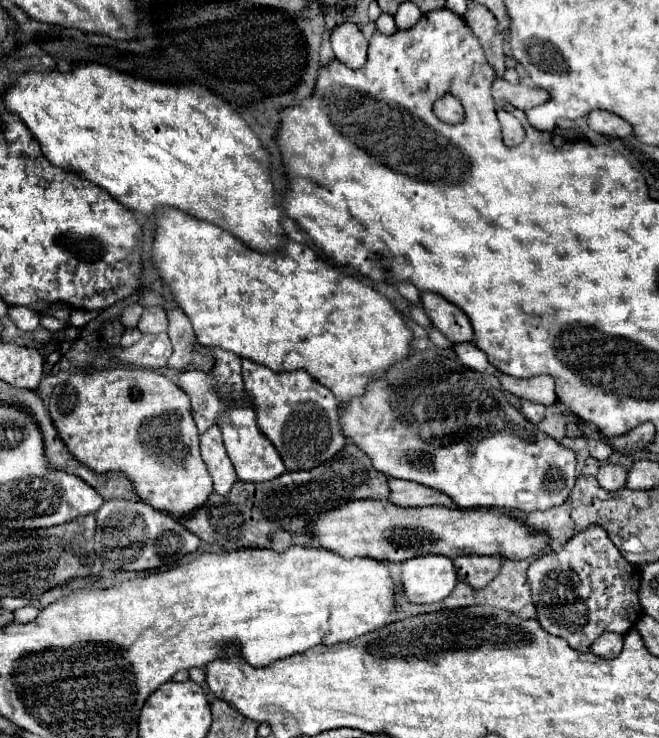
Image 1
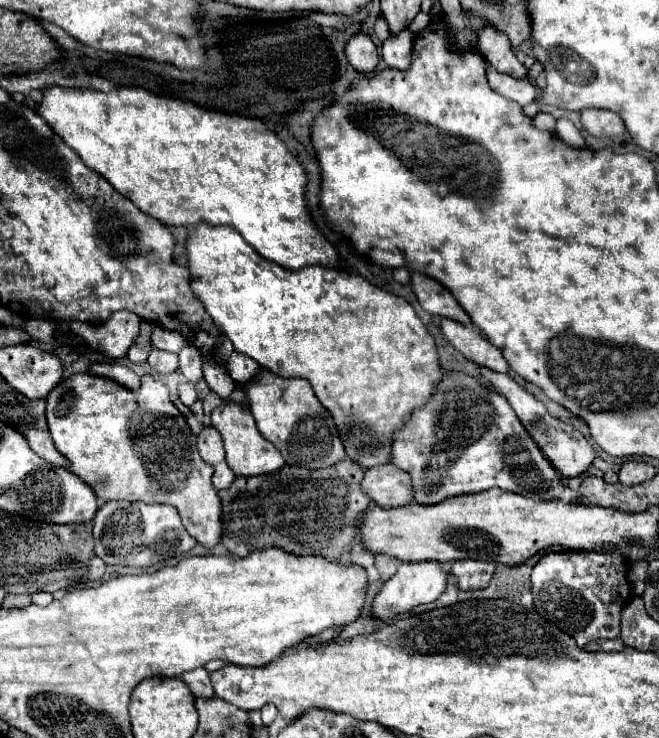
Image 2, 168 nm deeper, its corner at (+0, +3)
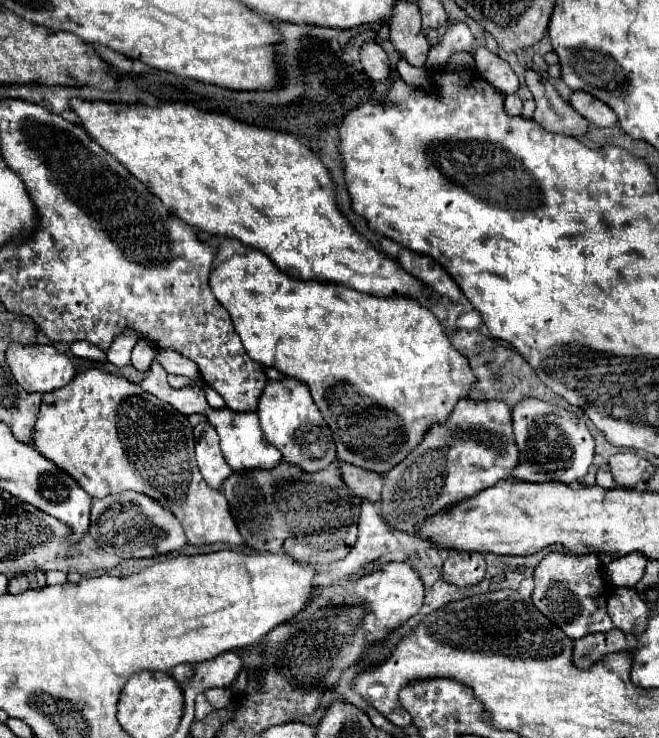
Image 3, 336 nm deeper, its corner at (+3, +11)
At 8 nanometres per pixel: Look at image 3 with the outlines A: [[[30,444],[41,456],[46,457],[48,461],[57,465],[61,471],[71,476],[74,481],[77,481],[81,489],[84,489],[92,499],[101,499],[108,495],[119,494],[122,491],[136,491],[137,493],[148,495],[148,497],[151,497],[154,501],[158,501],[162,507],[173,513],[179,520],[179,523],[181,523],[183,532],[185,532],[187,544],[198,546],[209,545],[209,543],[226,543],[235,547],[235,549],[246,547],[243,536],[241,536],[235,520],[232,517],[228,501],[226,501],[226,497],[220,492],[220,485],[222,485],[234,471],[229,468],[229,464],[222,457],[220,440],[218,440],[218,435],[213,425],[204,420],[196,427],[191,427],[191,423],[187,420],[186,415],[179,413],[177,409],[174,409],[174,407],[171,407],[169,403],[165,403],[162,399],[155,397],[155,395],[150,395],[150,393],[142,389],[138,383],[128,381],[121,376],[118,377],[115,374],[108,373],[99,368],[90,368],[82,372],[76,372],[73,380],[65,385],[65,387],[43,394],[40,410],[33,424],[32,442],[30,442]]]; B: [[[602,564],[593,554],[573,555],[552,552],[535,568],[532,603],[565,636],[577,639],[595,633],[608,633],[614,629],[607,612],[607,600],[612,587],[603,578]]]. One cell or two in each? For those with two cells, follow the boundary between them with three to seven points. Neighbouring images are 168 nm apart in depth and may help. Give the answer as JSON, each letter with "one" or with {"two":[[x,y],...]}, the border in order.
{"A":{"two":[[193,428],[194,455],[198,471],[212,488],[219,490]]},"B":"one"}

